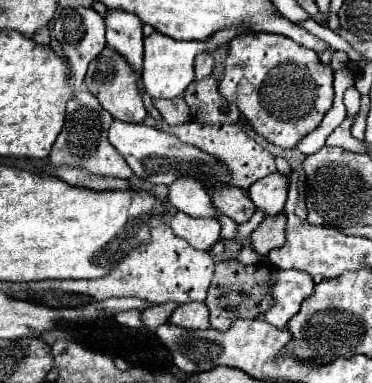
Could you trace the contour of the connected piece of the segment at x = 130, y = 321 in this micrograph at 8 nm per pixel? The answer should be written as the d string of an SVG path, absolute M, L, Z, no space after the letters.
M124 310L116 314L116 322L122 326L130 326L130 328L146 328L144 322L140 320L140 310Z

